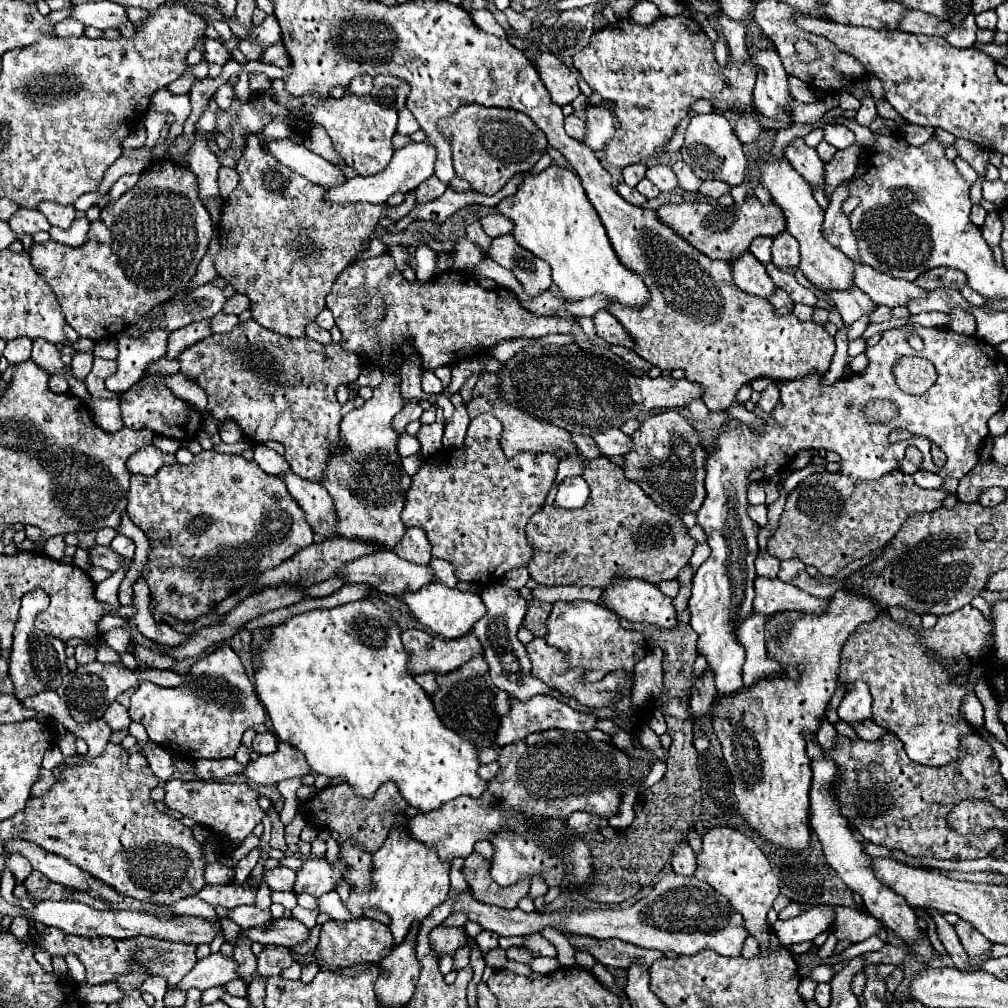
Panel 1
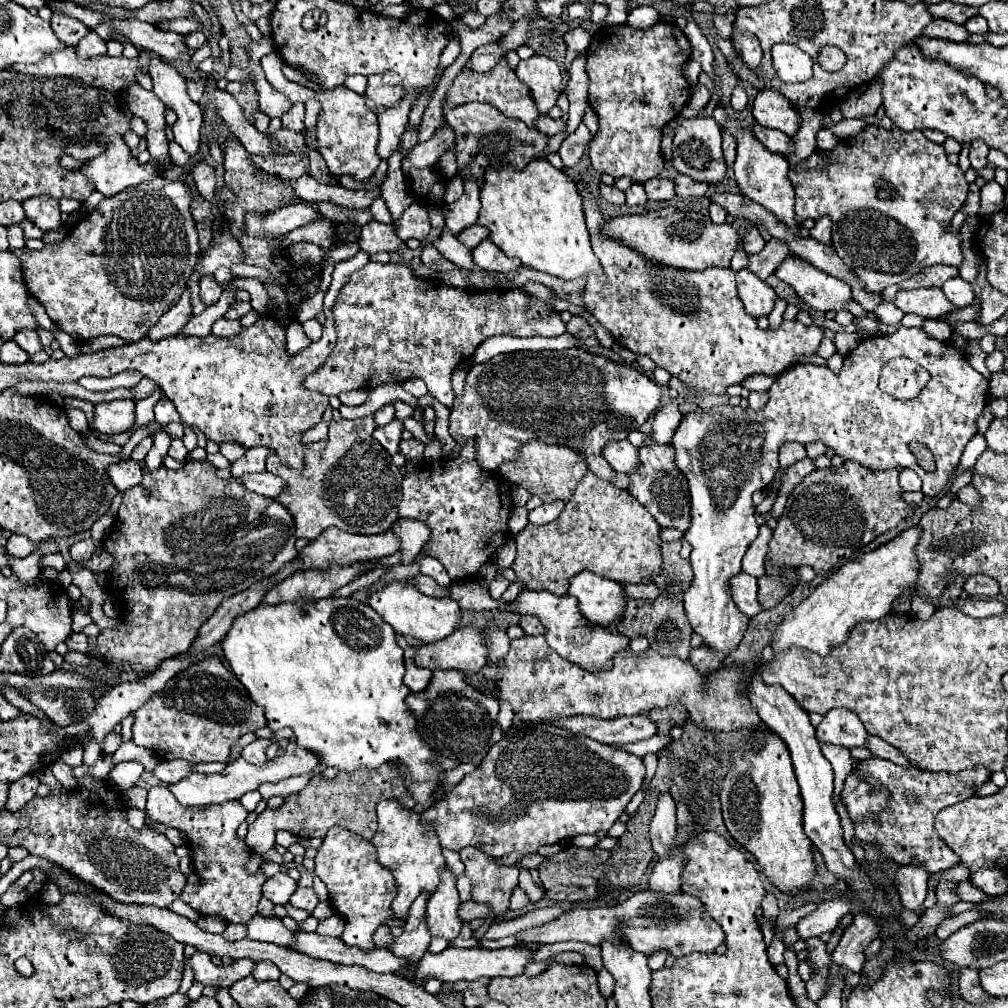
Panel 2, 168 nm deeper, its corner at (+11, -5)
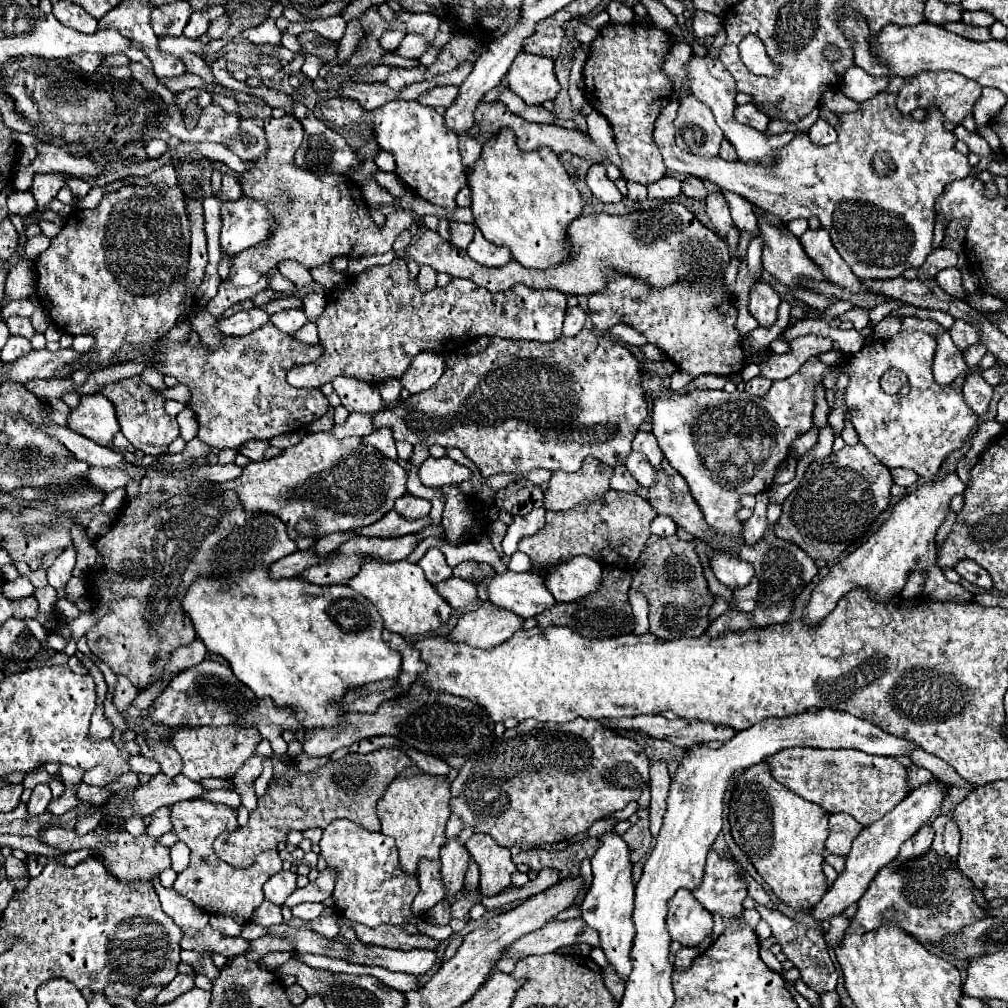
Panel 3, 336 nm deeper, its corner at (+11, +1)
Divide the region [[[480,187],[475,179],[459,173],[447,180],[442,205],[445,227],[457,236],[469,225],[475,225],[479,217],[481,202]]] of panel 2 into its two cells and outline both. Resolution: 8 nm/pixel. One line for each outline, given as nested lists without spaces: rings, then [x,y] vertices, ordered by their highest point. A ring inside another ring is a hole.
[[[459,173],[458,176],[463,179],[464,194],[456,202],[442,205],[445,227],[454,236],[469,225],[477,223],[481,208],[478,182],[465,176],[464,173]]]
[[[459,176],[452,177],[450,180],[447,180],[443,202],[444,204],[456,202],[462,194],[464,194],[463,179]]]

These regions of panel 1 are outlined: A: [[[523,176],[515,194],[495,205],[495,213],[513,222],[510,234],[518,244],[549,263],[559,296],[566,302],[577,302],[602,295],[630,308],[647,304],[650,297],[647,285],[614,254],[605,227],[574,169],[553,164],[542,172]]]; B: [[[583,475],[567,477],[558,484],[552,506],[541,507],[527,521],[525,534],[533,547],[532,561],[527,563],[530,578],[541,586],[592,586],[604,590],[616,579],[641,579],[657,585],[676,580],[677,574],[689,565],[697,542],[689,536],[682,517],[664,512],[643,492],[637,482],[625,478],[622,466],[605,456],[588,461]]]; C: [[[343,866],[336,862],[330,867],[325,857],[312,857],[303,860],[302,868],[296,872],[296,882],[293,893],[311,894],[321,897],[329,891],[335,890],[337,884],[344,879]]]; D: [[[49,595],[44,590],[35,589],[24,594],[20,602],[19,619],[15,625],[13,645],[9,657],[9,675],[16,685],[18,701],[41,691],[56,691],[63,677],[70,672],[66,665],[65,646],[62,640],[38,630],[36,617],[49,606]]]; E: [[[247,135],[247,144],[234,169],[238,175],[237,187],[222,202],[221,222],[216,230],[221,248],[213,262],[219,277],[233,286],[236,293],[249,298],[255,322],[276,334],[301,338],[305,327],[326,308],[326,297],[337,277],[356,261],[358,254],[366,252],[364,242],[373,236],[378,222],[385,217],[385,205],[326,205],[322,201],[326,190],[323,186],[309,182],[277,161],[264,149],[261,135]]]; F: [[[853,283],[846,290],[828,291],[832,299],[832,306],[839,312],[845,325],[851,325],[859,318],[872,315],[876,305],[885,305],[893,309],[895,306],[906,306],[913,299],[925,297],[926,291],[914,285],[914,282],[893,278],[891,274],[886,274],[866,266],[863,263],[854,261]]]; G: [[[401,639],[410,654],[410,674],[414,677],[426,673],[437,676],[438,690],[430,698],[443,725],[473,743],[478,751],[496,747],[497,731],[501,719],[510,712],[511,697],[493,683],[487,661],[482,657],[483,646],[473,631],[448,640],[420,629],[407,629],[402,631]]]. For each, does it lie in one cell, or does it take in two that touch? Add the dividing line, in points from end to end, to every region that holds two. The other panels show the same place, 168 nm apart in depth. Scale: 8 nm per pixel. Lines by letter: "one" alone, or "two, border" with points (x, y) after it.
A: one
B: two, border (582, 475), (589, 488), (588, 498), (582, 506), (575, 509), (564, 509), (553, 503)
C: one
D: one
E: one
F: two, border (853, 285), (856, 285), (875, 305)
G: two, border (481, 655), (478, 654), (469, 658), (459, 667), (437, 676)

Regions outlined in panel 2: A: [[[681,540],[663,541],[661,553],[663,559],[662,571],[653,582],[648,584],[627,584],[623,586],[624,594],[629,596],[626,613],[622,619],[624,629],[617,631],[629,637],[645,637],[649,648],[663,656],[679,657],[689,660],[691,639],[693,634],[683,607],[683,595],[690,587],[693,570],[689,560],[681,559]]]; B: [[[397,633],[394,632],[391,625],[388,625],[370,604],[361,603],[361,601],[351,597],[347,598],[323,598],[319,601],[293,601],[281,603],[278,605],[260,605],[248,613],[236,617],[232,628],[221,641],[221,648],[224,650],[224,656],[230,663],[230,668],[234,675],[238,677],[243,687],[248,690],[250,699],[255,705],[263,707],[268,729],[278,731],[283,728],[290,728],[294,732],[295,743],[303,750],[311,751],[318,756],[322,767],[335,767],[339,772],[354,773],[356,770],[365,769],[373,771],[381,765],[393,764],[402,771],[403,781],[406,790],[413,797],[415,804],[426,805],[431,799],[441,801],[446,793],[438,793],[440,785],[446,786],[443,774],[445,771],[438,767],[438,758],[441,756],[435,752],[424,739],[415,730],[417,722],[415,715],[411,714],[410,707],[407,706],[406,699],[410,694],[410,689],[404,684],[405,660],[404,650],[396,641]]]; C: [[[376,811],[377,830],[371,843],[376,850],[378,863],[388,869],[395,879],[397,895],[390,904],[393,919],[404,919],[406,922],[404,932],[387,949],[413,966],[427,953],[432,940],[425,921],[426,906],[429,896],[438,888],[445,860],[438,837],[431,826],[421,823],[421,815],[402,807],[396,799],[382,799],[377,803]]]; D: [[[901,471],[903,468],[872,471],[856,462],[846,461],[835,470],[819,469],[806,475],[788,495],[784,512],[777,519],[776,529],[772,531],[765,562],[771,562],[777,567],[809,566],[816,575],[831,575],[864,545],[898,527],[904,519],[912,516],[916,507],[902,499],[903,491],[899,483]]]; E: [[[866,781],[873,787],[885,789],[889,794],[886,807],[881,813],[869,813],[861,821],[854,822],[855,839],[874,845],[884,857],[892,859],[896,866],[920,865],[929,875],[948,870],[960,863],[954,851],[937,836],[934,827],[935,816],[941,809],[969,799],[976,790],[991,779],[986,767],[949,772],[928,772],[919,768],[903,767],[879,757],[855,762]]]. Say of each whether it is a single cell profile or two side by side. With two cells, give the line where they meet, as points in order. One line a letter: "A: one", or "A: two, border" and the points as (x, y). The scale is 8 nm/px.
A: two, border (654, 582), (658, 590), (656, 597), (629, 598)
B: one
C: two, border (428, 896), (425, 893), (420, 894), (411, 903), (405, 920)
D: one
E: one

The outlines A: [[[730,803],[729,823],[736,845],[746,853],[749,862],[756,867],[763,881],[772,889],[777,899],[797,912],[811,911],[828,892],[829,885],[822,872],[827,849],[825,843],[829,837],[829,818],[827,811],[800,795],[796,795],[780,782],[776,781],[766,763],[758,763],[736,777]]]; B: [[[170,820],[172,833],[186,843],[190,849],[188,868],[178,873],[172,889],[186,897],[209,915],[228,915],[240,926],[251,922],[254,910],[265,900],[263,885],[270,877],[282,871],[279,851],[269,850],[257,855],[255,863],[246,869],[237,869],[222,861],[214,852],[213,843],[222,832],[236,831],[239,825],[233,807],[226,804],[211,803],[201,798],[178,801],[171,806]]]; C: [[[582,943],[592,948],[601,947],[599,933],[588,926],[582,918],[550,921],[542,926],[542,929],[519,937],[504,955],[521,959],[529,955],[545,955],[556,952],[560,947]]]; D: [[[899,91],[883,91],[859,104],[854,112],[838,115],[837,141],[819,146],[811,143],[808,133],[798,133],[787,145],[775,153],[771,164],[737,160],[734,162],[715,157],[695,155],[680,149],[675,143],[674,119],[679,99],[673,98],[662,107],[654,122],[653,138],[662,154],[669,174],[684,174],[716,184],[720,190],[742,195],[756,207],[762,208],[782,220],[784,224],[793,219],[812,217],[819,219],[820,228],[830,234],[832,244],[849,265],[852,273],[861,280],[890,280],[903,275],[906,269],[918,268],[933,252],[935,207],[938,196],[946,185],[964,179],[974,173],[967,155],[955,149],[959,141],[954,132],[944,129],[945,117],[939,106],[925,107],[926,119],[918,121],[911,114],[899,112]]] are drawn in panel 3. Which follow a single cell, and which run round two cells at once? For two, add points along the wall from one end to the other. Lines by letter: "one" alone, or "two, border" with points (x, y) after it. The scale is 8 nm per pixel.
A: one
B: one
C: one
D: one

